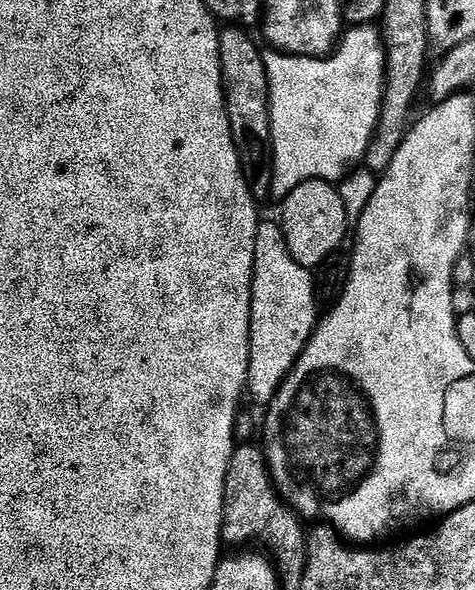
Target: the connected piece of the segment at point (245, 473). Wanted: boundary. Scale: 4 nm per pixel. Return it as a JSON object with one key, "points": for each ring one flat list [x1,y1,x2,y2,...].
{"points":[[246,444,235,447,226,479,226,513,222,539,227,545,250,546,253,540,265,546,269,540,298,540,306,544,308,528,301,516,279,495,270,472,268,457,261,447]]}

